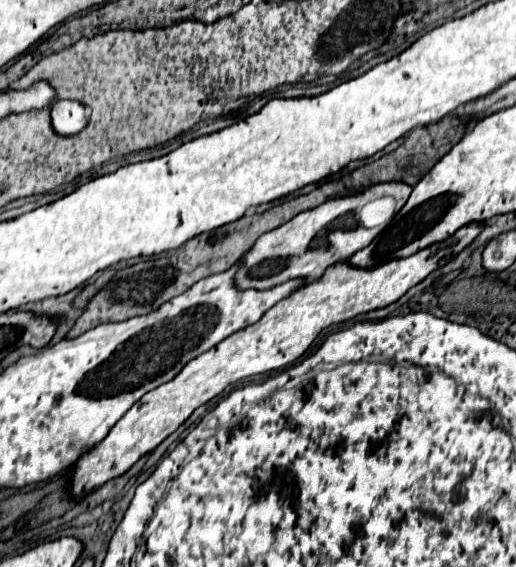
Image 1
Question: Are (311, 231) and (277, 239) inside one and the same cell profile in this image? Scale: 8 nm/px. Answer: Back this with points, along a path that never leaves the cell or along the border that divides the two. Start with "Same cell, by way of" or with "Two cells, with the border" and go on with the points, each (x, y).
Same cell, by way of (296, 240)

